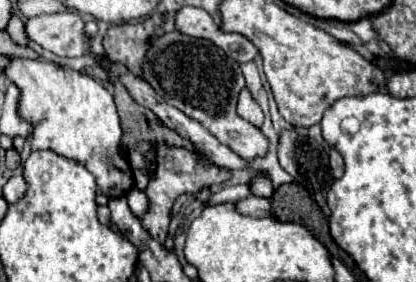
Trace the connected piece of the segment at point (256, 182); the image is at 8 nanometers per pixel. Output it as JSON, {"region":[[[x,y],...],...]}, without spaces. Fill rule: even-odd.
{"region":[[[258,174],[250,180],[250,192],[254,196],[262,196],[262,198],[270,198],[274,194],[274,188],[272,188],[272,182],[266,174]]]}

